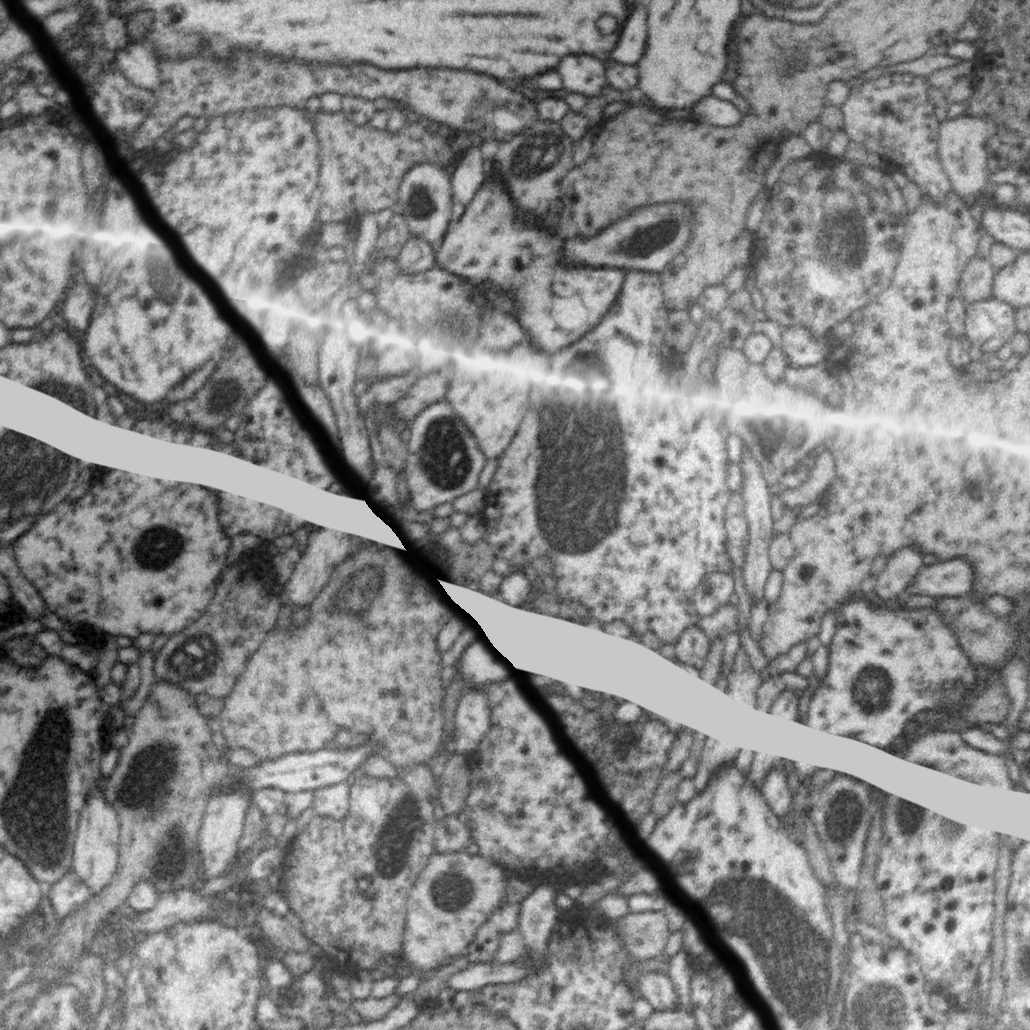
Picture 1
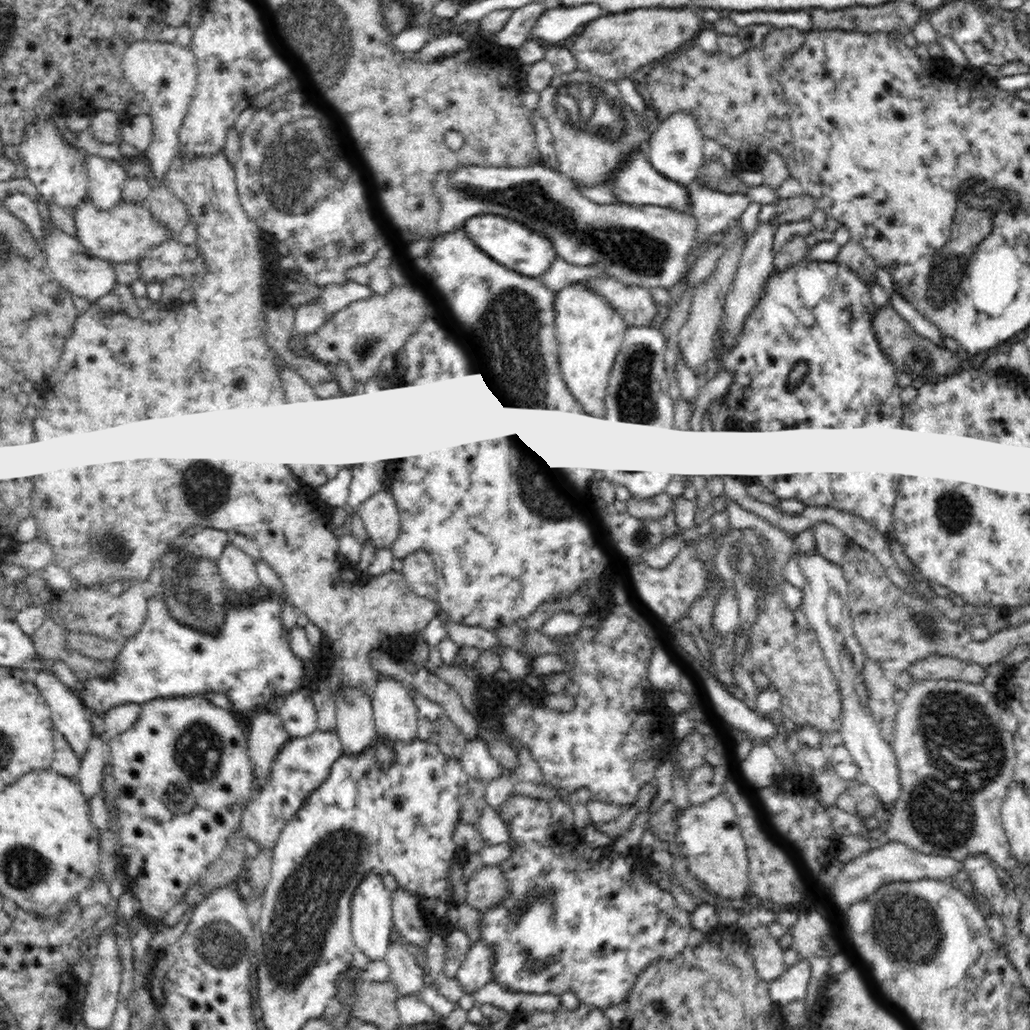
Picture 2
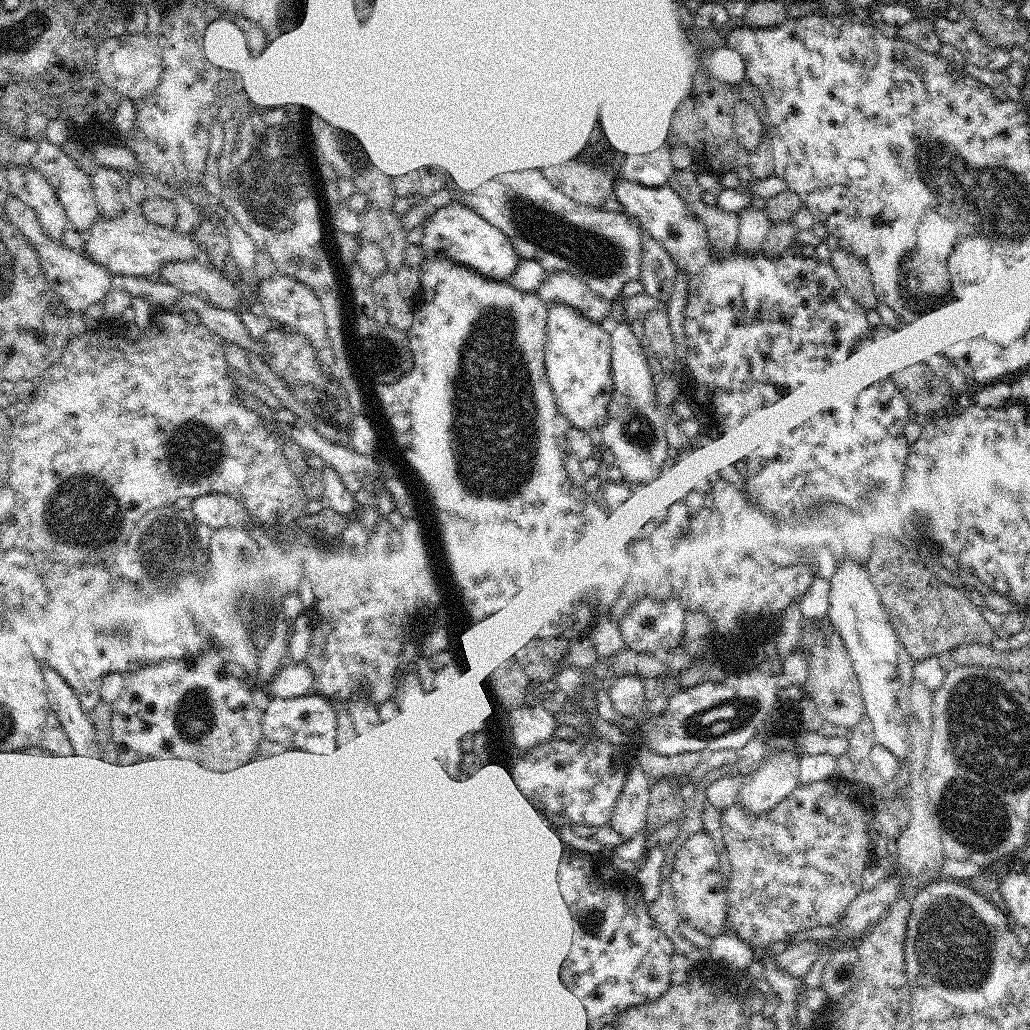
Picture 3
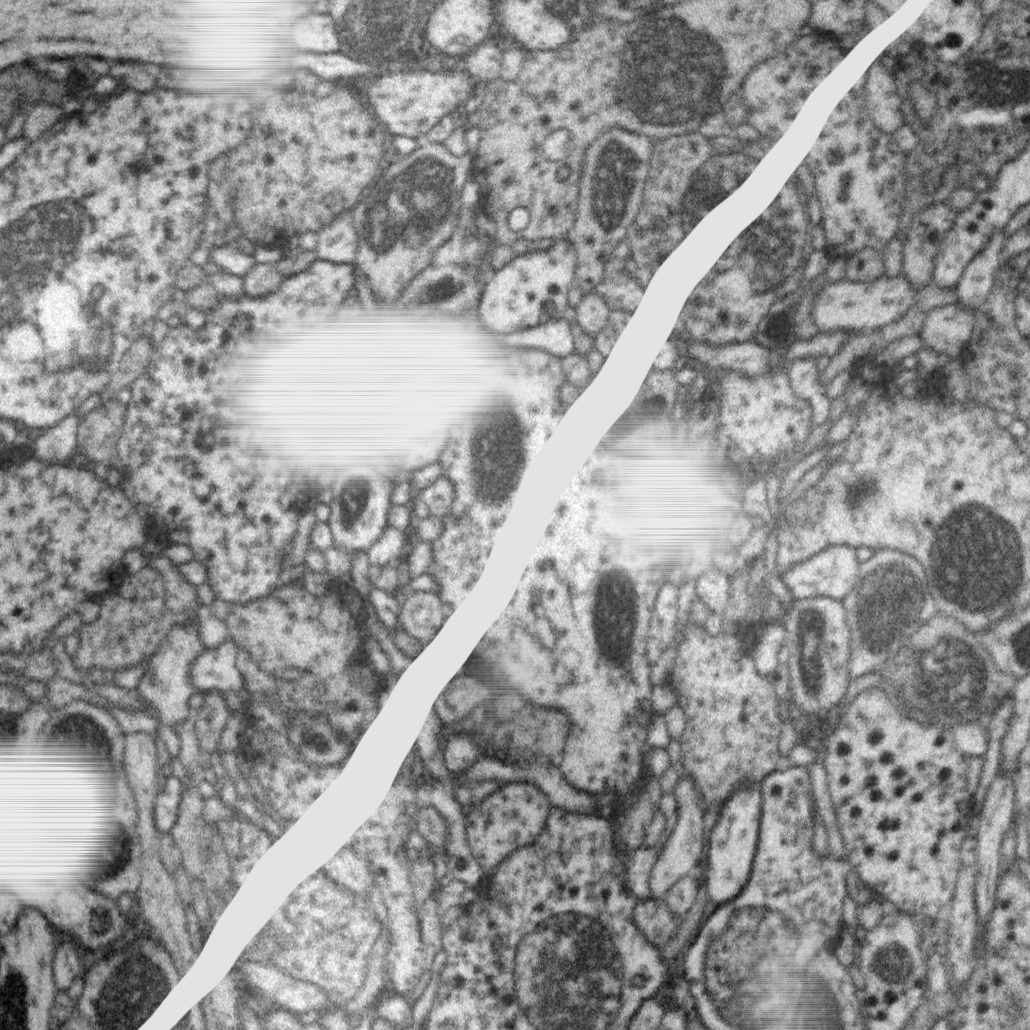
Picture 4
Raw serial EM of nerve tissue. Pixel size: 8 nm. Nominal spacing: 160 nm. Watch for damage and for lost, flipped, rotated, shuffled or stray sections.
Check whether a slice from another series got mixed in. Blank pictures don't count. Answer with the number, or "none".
none

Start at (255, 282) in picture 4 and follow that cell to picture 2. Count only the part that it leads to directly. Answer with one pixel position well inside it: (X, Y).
(697, 335)

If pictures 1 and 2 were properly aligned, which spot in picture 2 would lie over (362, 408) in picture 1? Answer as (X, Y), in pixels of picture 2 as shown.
(718, 329)

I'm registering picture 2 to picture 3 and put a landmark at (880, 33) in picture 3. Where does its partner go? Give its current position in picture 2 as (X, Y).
(907, 44)

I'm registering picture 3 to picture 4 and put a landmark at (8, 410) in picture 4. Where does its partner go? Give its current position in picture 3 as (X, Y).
(1016, 365)

